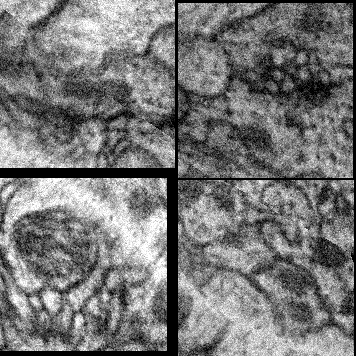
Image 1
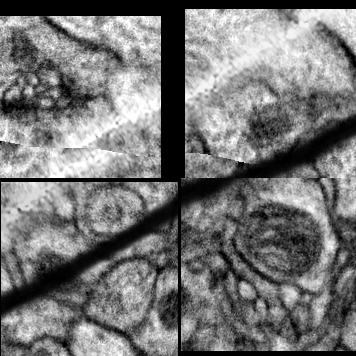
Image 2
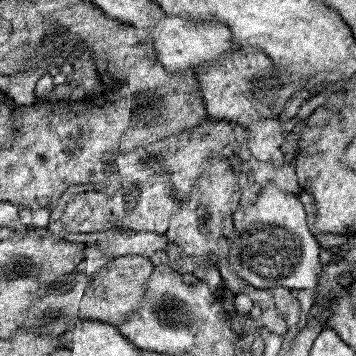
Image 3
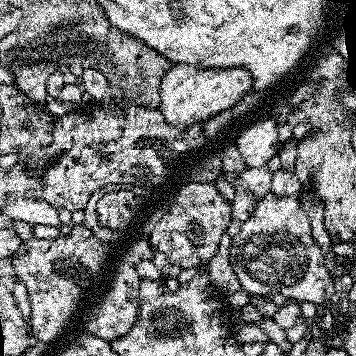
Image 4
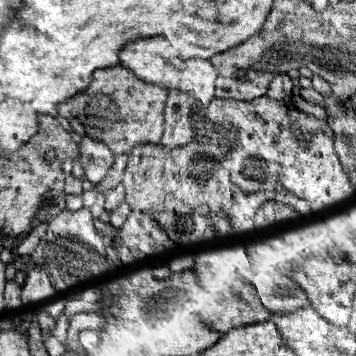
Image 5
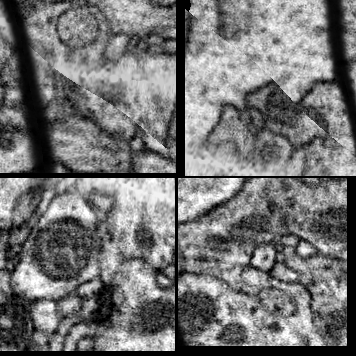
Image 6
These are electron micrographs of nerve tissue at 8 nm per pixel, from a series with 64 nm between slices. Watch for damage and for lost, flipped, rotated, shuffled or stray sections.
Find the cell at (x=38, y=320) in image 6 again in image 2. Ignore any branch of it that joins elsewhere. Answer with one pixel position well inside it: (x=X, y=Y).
(x=291, y=295)

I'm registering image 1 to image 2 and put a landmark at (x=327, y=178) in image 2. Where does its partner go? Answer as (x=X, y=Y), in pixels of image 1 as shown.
(x=7, y=188)

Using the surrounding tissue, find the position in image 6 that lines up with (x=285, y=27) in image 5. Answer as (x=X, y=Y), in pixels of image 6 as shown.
(x=270, y=193)

